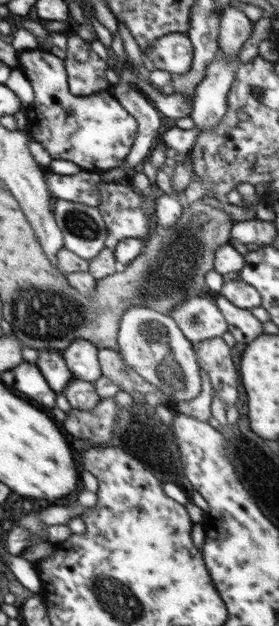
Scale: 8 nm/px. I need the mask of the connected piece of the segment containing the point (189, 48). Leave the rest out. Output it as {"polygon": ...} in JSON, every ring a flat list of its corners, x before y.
{"polygon":[[169,33,150,43,146,57,155,65,175,75,184,75,190,71,194,48,189,36,185,33]]}

